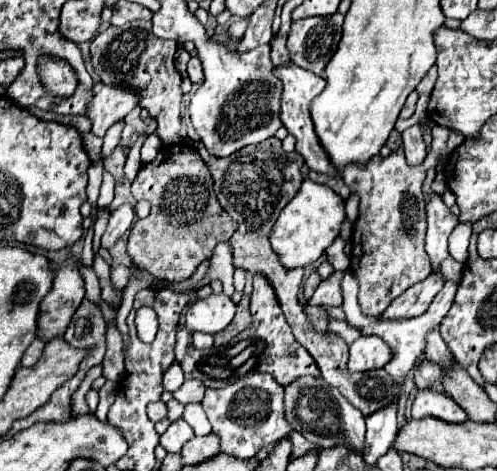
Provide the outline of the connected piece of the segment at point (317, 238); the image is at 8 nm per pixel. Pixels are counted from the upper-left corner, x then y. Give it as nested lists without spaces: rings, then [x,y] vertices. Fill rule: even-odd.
[[[303,165],[303,184],[297,196],[281,210],[277,222],[271,228],[271,248],[279,256],[283,268],[305,268],[319,260],[327,246],[339,236],[341,222],[345,218],[345,202],[327,186],[319,186],[309,180],[309,167]]]

